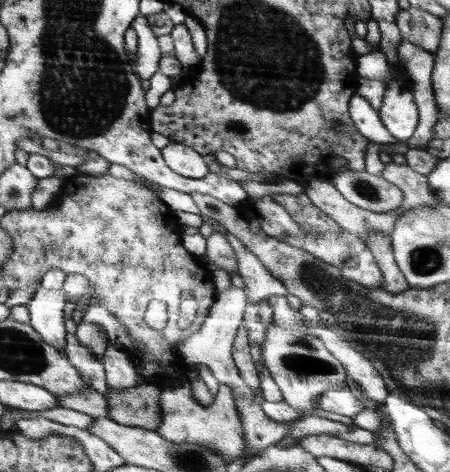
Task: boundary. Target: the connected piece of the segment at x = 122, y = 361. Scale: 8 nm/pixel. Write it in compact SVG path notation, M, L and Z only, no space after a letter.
M110 343L101 357L106 371L106 384L113 391L123 391L138 385L138 371L126 351L118 350Z

